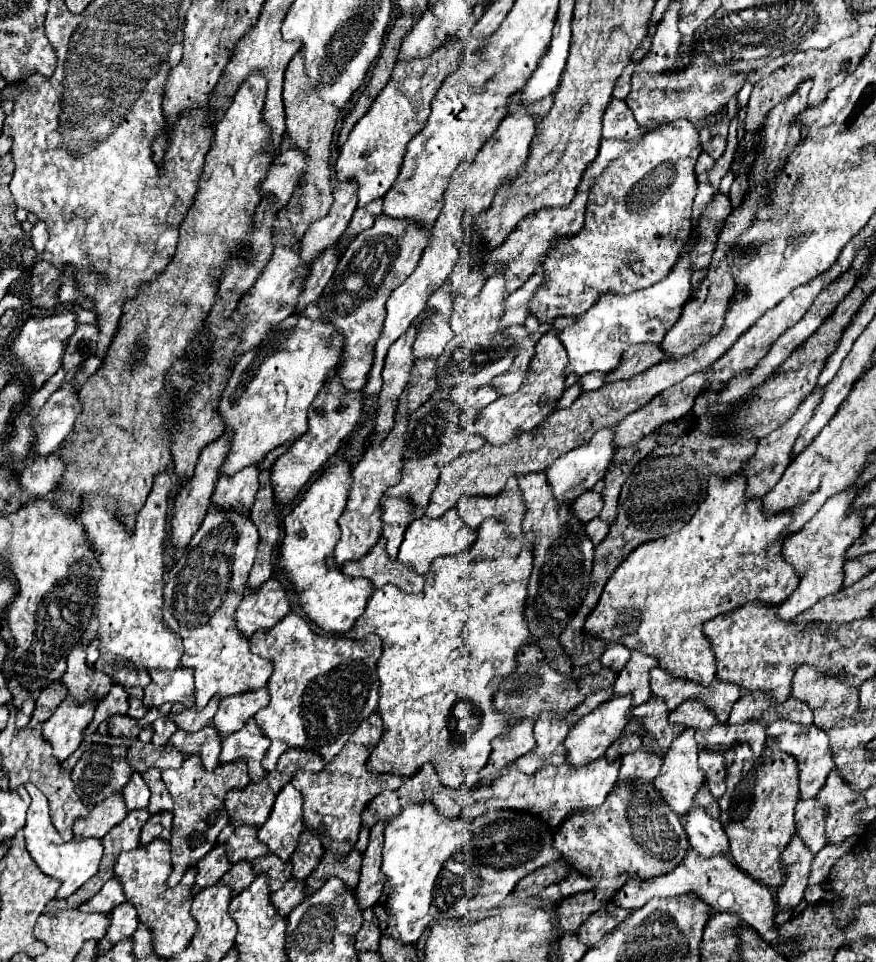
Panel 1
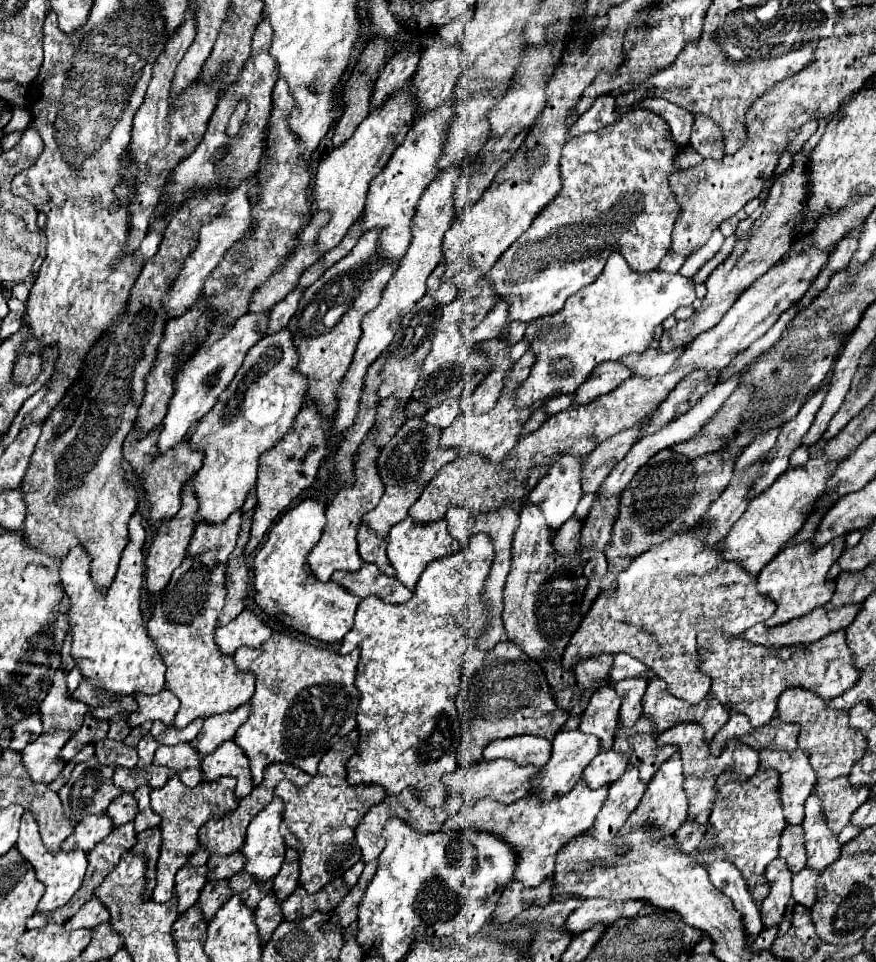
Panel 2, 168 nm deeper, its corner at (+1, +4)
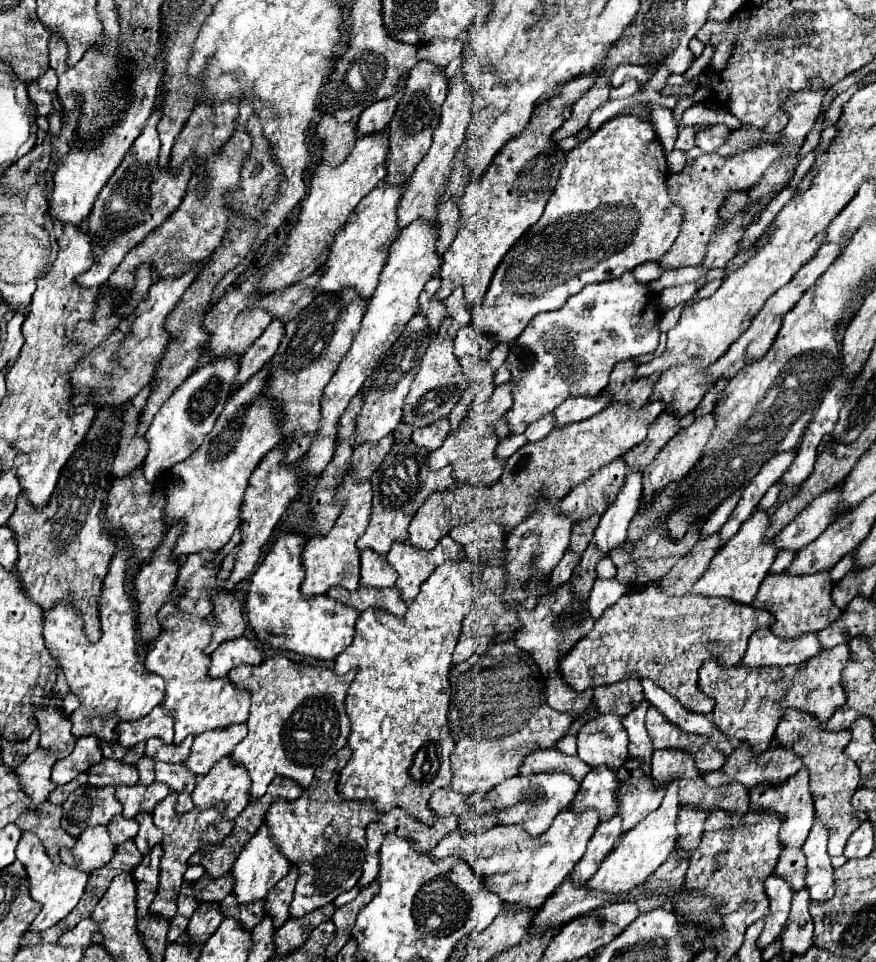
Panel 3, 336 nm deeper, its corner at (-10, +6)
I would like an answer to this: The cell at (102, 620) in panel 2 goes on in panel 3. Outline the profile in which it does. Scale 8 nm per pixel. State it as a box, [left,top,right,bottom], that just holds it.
[43,547,163,721]

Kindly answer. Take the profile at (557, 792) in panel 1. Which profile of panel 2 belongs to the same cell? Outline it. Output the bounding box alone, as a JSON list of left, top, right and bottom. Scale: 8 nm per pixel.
[444,781,608,887]

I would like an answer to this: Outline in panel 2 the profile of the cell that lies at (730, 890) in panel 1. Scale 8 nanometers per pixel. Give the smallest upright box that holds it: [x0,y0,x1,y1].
[564,899,644,933]

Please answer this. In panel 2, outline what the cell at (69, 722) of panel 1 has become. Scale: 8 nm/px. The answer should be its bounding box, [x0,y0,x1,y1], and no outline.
[22,729,72,783]

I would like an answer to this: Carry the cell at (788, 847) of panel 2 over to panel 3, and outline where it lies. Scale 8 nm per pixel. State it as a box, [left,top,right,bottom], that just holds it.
[773,849,805,891]

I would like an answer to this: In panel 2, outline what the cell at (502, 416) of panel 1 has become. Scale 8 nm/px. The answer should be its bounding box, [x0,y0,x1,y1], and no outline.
[440,351,536,461]

